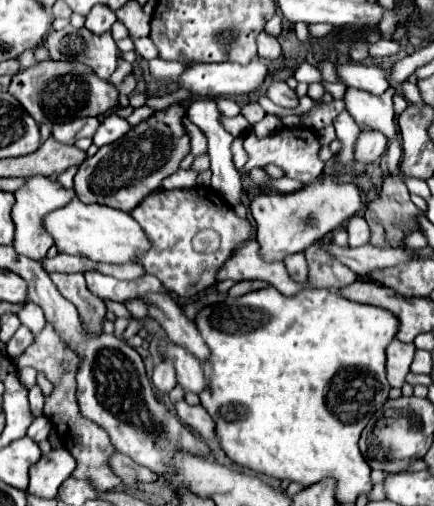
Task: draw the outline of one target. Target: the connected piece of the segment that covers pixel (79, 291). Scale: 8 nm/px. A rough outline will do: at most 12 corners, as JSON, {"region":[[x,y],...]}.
{"region":[[52,272],[50,280],[80,312],[82,322],[100,334],[106,314],[82,274]]}

